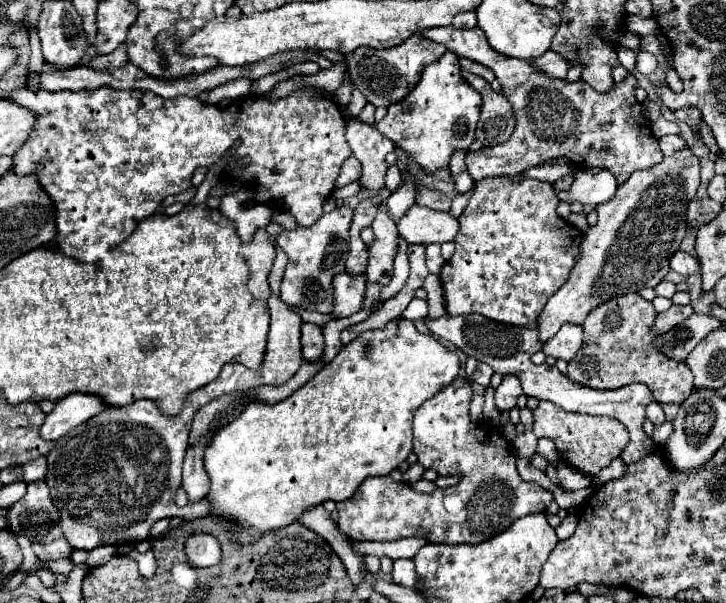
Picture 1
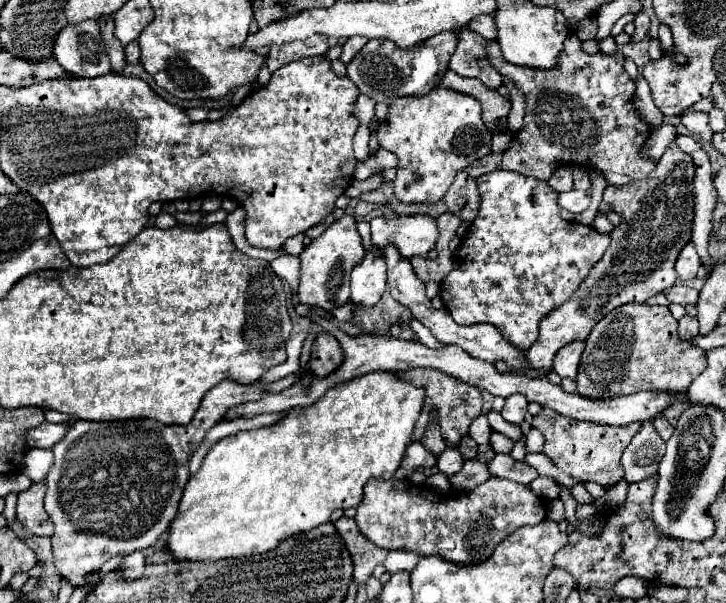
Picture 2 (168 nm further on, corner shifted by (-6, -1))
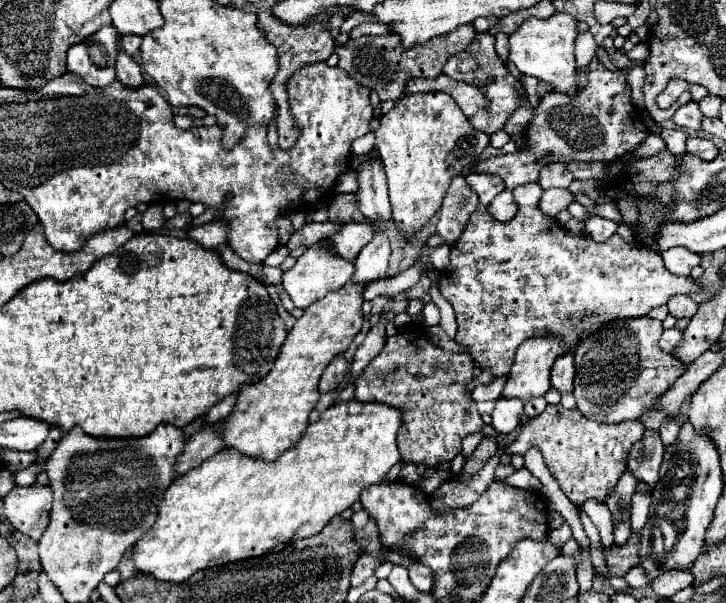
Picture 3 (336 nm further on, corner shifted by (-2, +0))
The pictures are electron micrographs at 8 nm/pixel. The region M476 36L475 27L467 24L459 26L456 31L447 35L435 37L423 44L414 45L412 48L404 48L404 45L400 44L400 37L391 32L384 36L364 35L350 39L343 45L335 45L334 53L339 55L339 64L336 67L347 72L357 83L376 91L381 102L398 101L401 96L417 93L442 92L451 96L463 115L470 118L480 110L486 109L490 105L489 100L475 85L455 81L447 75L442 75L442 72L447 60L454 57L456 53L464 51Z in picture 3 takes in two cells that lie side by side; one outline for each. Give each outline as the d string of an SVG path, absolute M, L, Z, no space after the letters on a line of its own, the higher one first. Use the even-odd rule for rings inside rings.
M472 24L459 26L456 31L435 37L423 44L404 48L400 44L400 37L391 32L384 36L364 35L350 39L343 45L335 45L334 53L339 55L339 64L336 67L343 69L357 83L379 94L381 102L398 101L406 92L407 81L418 78L435 79L442 74L443 67L450 57L464 51L477 36L477 30Z
M442 74L435 79L418 78L407 81L406 92L403 93L403 96L432 92L447 93L455 100L455 103L467 118L490 105L487 97L484 97L475 85L455 81L455 79L450 79L447 75Z

